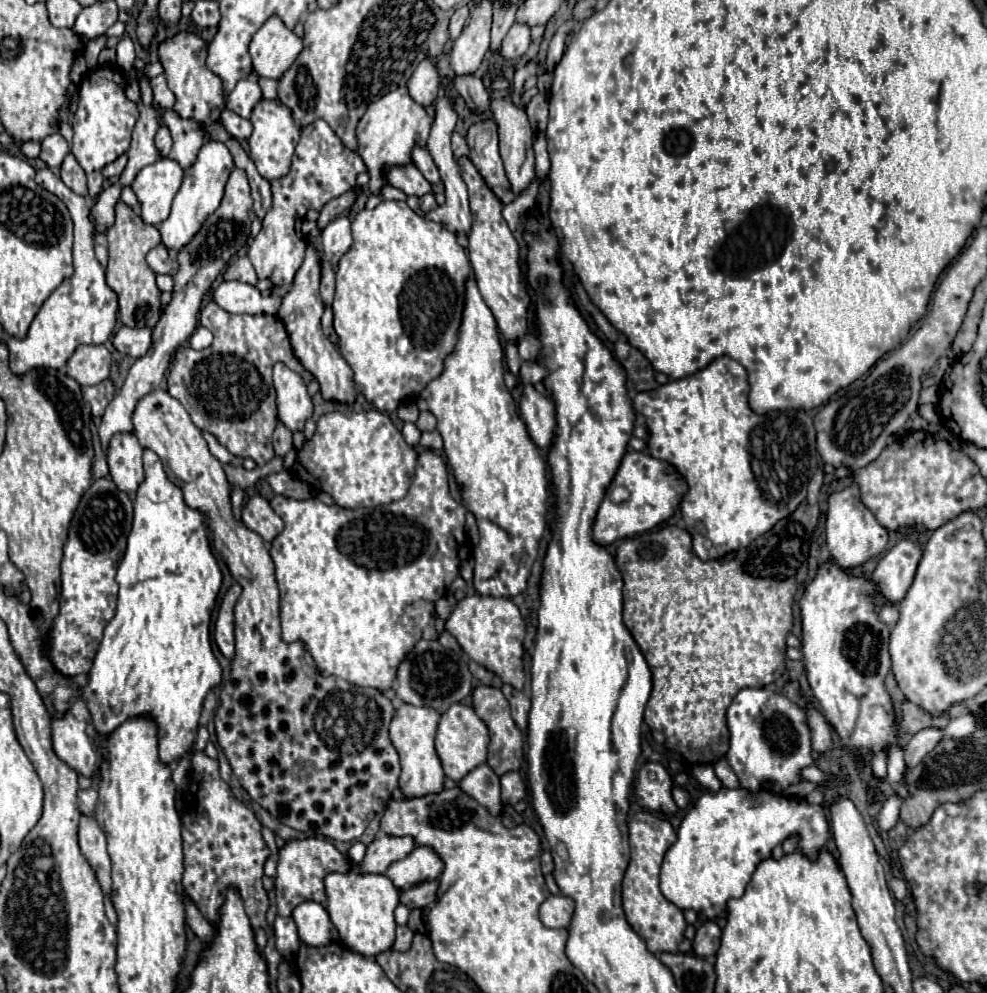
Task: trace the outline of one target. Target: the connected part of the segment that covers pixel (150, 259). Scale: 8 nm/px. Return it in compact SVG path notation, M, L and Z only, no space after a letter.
M159 244L157 248L153 248L149 254L147 254L147 264L149 268L155 272L155 274L171 274L171 268L173 268L173 256L169 254L169 250Z

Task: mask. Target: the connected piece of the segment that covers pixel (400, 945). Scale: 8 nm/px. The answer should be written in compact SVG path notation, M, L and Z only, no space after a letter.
M397 926L397 940L393 944L393 950L405 952L405 950L409 950L411 942L413 942L413 932L407 926Z

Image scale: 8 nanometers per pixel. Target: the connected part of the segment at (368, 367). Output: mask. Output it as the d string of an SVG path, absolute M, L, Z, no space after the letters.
M383 200L379 206L375 206L373 210L361 210L353 224L353 246L349 248L349 252L339 260L337 264L337 288L335 288L333 299L333 312L335 312L335 332L339 336L339 352L341 356L347 360L347 364L351 366L353 374L355 374L355 384L357 390L367 398L367 402L371 402L375 408L379 408L381 412L391 412L395 410L401 402L419 396L419 392L427 386L429 380L437 378L443 370L443 360L445 356L453 350L455 346L455 338L457 338L457 330L461 324L461 312L463 312L463 298L465 298L465 280L471 274L469 268L469 258L465 254L465 250L457 244L455 234L449 232L441 222L429 222L423 220L421 216L417 216L405 202L395 202L395 200Z

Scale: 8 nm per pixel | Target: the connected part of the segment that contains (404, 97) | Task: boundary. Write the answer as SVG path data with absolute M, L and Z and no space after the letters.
M399 86L397 90L385 94L377 102L369 104L367 112L363 114L363 118L359 120L359 126L357 126L357 140L359 140L359 156L367 164L367 170L371 176L369 190L373 194L379 194L379 190L385 182L381 172L387 166L411 162L411 148L415 144L425 146L431 124L433 124L433 118L427 114L427 110L423 106L417 106L417 102L413 102L413 98L409 96L409 90L405 86Z

